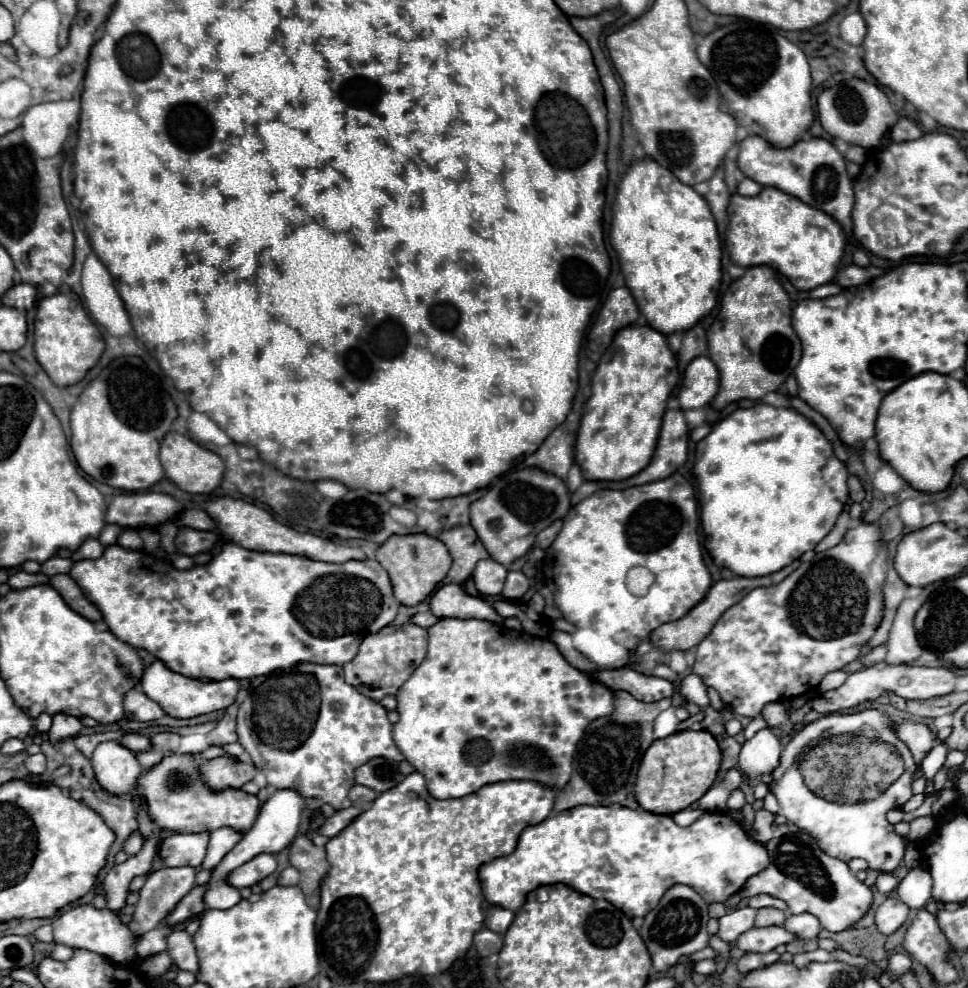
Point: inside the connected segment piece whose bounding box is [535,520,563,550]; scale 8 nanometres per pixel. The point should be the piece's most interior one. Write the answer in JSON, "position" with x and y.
{"position":[545,538]}

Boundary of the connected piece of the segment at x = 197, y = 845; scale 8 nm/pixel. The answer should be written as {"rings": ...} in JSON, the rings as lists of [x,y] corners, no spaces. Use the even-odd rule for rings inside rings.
{"rings":[[[209,832],[175,834],[161,842],[159,854],[165,866],[201,866],[209,844]]]}

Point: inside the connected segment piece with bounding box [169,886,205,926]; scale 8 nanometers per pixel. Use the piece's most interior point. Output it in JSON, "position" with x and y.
{"position":[192,905]}

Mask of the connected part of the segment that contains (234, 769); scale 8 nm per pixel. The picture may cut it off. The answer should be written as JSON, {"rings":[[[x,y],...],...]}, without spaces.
{"rings":[[[213,758],[213,760],[205,760],[199,766],[199,772],[205,780],[205,784],[213,790],[213,792],[221,792],[225,788],[241,788],[243,784],[247,784],[253,774],[255,768],[251,764],[245,762],[237,762],[233,758]]]}

